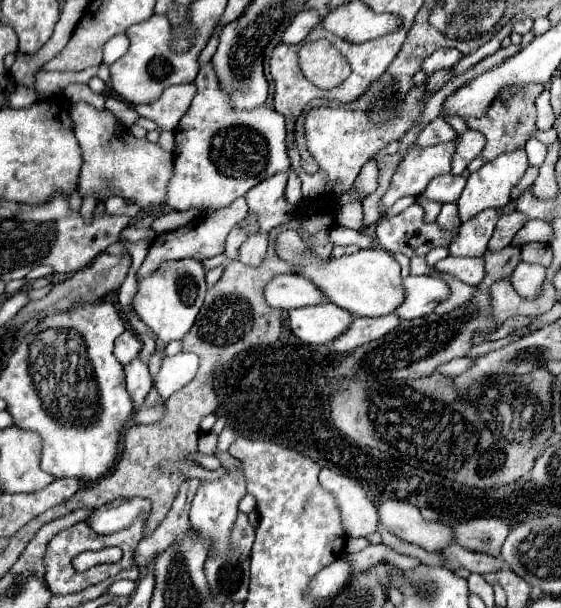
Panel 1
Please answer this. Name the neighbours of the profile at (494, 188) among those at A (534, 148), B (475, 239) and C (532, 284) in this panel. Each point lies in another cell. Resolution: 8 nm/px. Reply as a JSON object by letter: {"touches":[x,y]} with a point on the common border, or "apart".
{"A":{"touches":[527,158]},"B":{"touches":[482,211]},"C":"apart"}

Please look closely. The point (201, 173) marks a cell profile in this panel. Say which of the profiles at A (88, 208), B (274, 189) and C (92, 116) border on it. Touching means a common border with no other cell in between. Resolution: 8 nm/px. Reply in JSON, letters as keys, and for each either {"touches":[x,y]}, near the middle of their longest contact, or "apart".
{"A":"apart","B":{"touches":[263,180]},"C":{"touches":[168,180]}}

